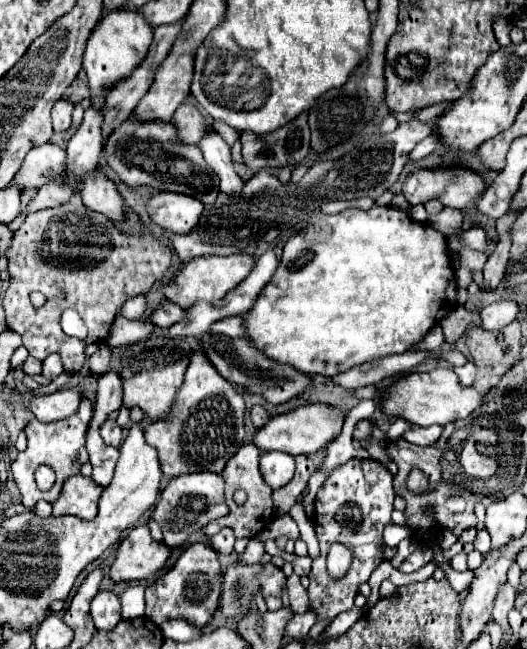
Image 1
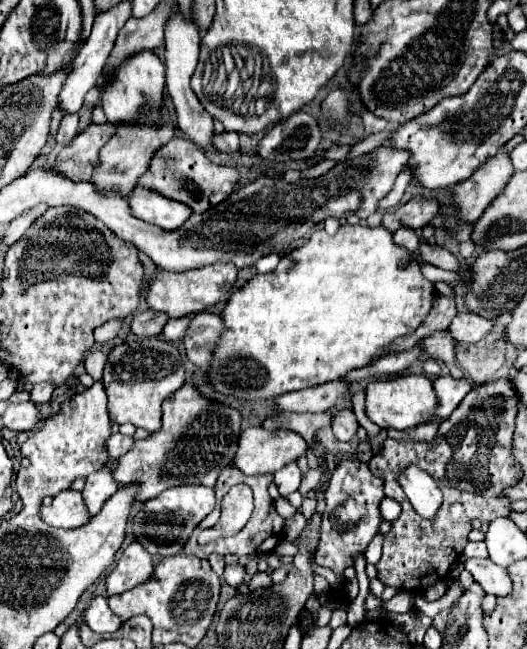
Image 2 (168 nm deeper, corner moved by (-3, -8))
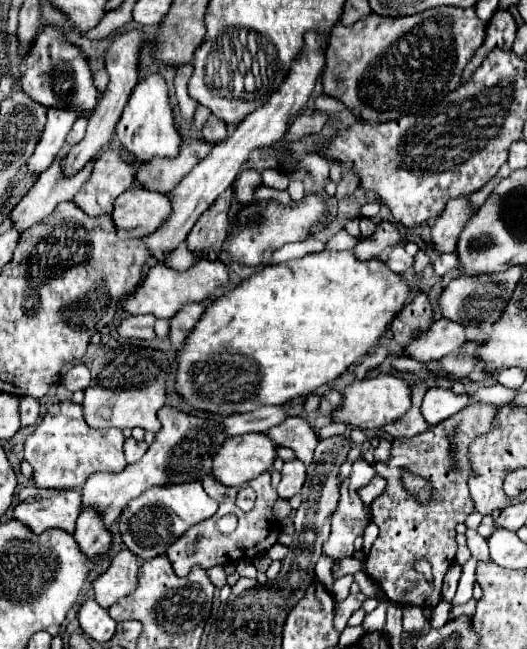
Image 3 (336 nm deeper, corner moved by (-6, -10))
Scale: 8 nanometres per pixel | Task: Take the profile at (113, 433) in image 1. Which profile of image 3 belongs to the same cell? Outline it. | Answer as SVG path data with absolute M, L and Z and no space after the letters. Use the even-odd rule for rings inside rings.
M128 438L126 444L124 444L124 454L126 454L128 464L138 462L138 460L144 456L146 450L148 450L148 444L146 444L146 442L136 442L134 438Z

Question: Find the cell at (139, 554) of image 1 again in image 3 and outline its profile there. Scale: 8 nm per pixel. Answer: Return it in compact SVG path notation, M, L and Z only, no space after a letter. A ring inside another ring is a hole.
M120 550L112 558L108 570L104 570L92 582L94 600L102 608L110 608L114 602L118 602L120 598L128 596L136 588L138 568L140 568L138 558L130 550Z

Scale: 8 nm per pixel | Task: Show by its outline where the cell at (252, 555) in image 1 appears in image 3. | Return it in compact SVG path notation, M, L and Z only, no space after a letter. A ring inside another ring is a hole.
M222 566L208 568L208 570L206 570L206 574L208 574L210 582L212 582L216 588L222 588L222 586L226 584L226 572L224 572L224 568L222 568Z

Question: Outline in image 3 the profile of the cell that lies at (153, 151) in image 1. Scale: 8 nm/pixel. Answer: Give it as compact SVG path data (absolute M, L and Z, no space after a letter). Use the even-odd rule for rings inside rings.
M228 188L216 202L204 212L188 236L188 250L210 262L216 262L226 234L228 234L228 208L232 204L232 188Z

